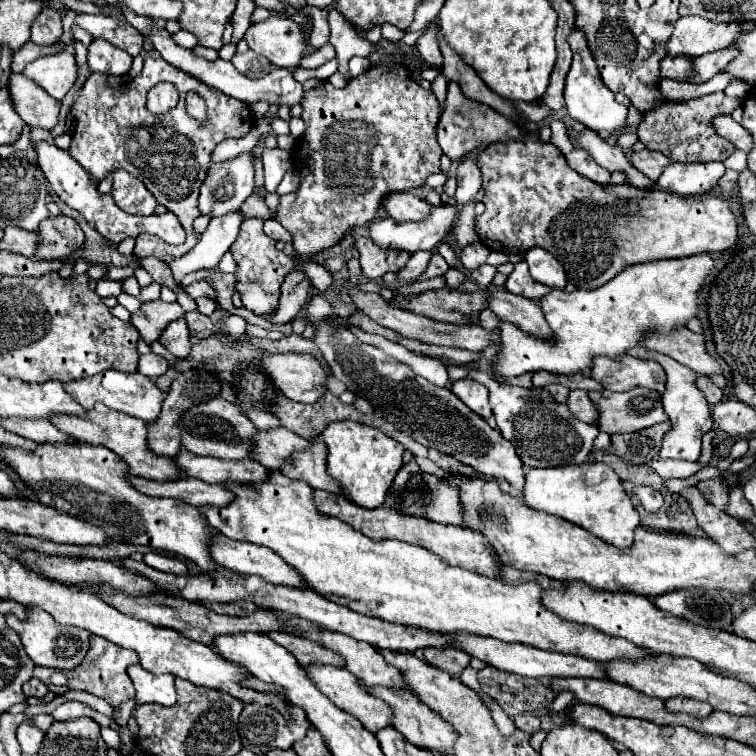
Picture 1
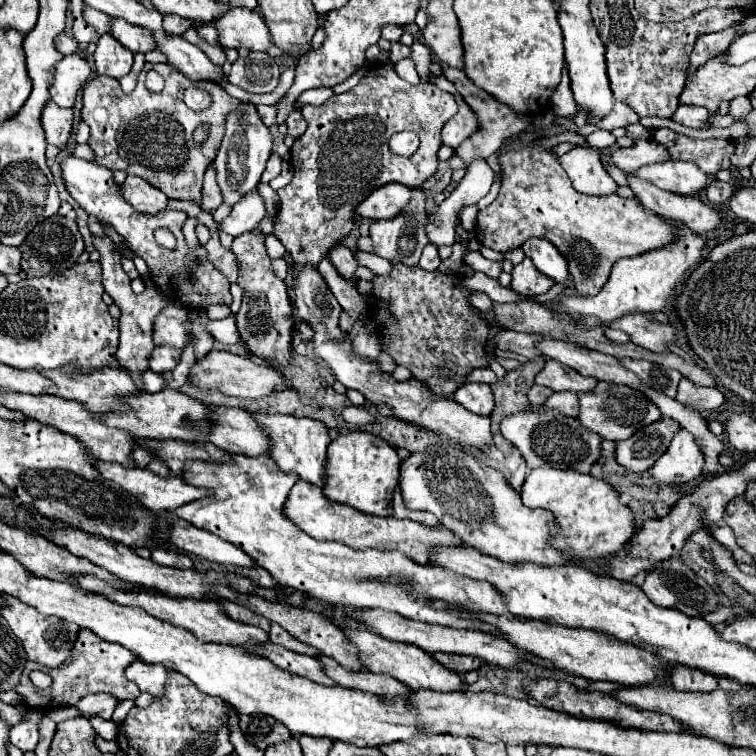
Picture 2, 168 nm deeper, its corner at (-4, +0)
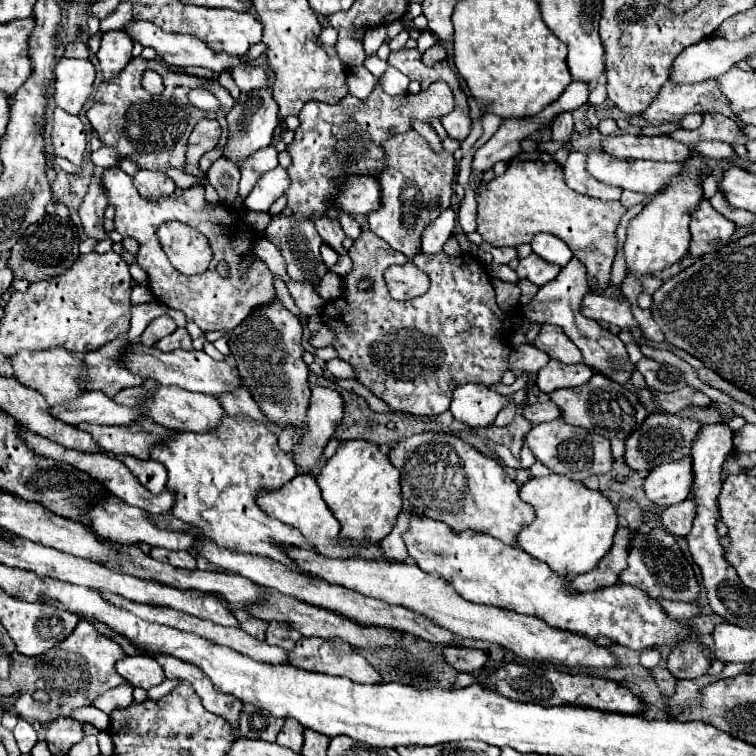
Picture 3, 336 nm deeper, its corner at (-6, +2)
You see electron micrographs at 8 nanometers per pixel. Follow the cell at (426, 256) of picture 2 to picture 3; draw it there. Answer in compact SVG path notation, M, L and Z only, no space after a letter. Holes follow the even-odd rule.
M446 209L436 221L430 223L428 229L424 229L424 233L422 233L422 251L424 253L438 253L438 251L442 251L444 243L452 235L454 223L456 223L454 211Z

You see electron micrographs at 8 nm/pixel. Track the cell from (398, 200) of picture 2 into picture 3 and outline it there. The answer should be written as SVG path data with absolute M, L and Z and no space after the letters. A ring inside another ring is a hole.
M350 177L350 181L342 181L342 183L344 183L342 187L338 185L338 205L346 213L350 213L350 215L368 215L370 211L380 207L380 187L378 187L378 181L374 177Z

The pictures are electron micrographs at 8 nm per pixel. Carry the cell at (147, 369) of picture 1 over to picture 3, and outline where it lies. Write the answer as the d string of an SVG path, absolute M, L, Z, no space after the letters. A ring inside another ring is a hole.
M176 329L174 333L170 333L162 341L158 341L156 347L160 351L174 351L174 349L186 349L186 351L190 351L190 349L194 349L192 347L192 339L190 339L190 335L188 335L186 329Z

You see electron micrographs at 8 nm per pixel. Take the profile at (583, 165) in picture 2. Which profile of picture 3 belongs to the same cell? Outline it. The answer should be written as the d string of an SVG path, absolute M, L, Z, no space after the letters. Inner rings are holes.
M572 151L568 157L568 163L564 165L564 179L566 185L582 195L594 197L594 199L602 199L602 201L618 201L622 189L618 187L608 187L600 181L596 181L594 177L588 175L586 167L586 155L580 151Z

